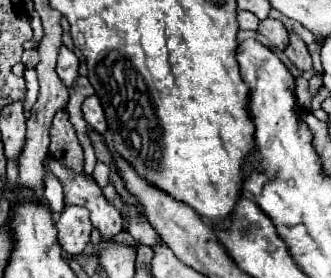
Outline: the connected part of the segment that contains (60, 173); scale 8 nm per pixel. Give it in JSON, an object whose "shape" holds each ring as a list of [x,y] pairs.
{"shape":[[[46,158],[44,166],[62,181],[66,206],[79,205],[87,208],[93,226],[106,241],[112,241],[122,231],[122,217],[118,209],[106,201],[102,189],[92,177],[86,177],[84,173],[72,175],[70,169],[62,167],[53,158]]]}

